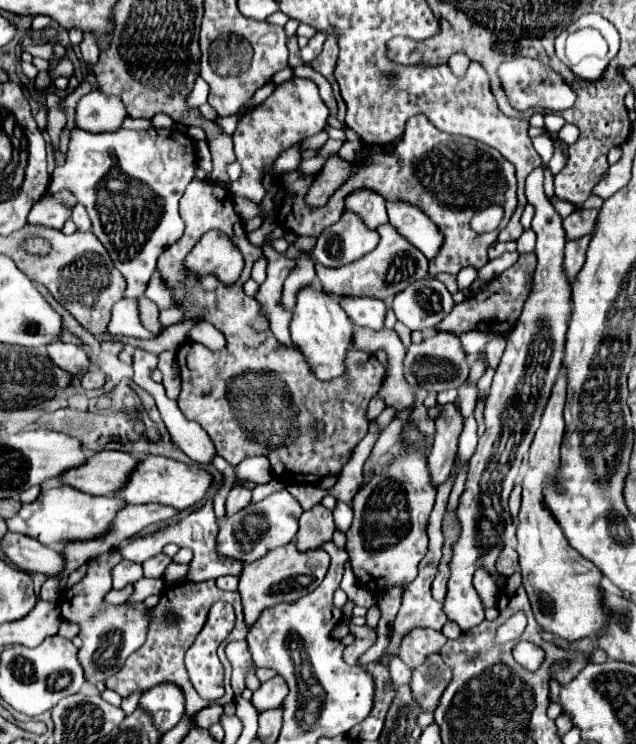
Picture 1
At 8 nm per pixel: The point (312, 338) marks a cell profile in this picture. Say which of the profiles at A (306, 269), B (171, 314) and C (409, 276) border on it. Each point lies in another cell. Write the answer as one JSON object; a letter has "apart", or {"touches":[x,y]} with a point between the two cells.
{"A":{"touches":[298,292]},"B":"apart","C":{"touches":[325,291]}}

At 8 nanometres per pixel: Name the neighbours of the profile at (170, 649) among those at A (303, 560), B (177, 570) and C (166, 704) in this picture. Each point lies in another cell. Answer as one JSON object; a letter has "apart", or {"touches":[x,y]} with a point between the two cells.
{"A":{"touches":[242,610]},"B":{"touches":[176,582]},"C":{"touches":[177,686]}}

